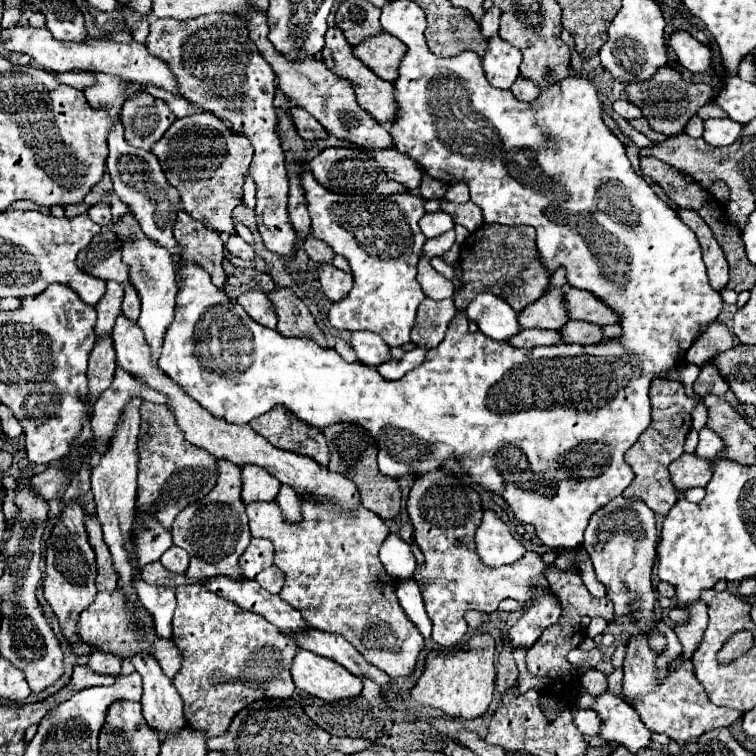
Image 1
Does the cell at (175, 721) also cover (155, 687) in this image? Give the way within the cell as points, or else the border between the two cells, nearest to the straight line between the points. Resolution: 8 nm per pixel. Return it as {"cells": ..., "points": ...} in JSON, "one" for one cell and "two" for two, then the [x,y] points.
{"cells":"one","points":[[171,700]]}

